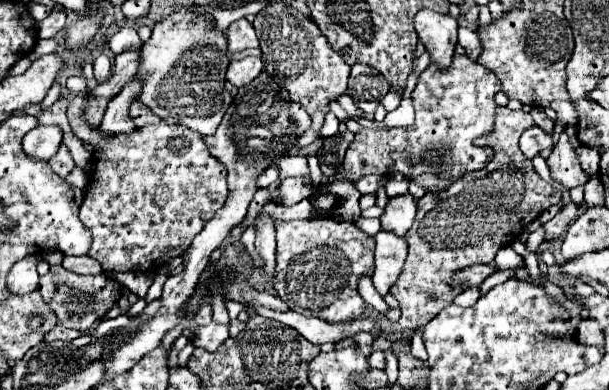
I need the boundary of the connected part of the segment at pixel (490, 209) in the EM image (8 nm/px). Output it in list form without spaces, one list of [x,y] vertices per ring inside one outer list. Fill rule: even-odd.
[[[497,107],[493,131],[485,137],[489,147],[495,149],[487,167],[467,173],[447,191],[427,193],[419,199],[413,229],[405,235],[409,255],[399,281],[391,287],[391,295],[399,301],[403,313],[399,325],[423,325],[431,321],[465,289],[463,285],[449,285],[455,271],[491,263],[501,247],[519,239],[525,225],[561,201],[561,191],[543,181],[533,169],[531,159],[519,149],[521,133],[533,125],[535,121],[529,113]],[[459,245],[467,245],[467,249],[459,249]]]

